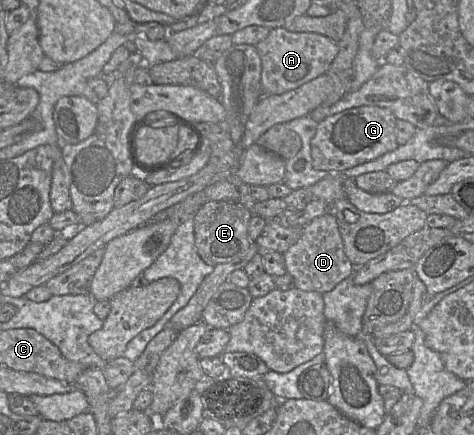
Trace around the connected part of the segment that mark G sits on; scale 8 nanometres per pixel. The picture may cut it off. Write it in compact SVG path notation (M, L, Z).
M361 106L333 114L318 122L316 134L311 140L312 164L316 170L330 173L343 171L374 160L398 148L396 117L378 106Z

